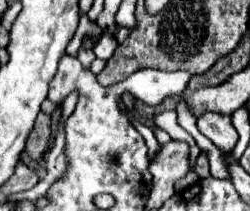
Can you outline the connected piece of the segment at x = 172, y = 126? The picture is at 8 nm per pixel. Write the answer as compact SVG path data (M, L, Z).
M175 111L163 112L156 116L154 122L157 127L166 131L174 140L185 141L190 146L190 166L193 169L196 164L196 158L200 154L200 149L196 146L194 138L186 132L177 122Z

